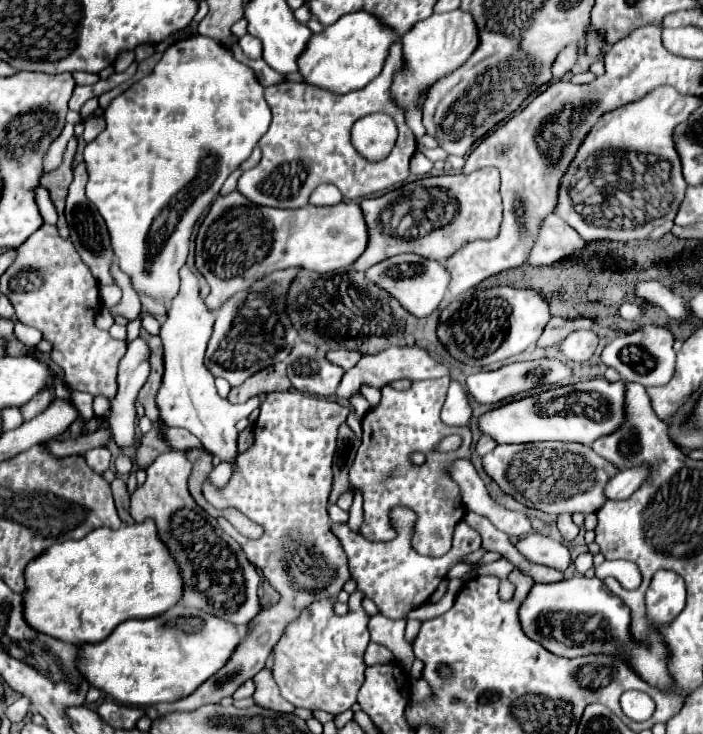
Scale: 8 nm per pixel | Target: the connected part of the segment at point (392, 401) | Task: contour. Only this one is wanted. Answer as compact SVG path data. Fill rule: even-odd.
M445 377L415 381L409 391L383 387L381 403L363 417L362 443L349 471L349 479L363 493L365 521L361 525L361 535L365 539L391 541L395 537L395 529L389 525L387 515L395 505L407 505L419 513L419 521L415 523L413 549L429 557L443 557L451 549L453 529L463 519L465 507L461 501L461 491L447 473L447 467L451 467L455 459L471 459L473 435L469 427L449 427L441 421L441 407L448 387ZM451 433L459 433L463 437L461 449L445 455L435 453L433 447ZM413 452L427 455L427 461L421 467L411 463L410 455Z

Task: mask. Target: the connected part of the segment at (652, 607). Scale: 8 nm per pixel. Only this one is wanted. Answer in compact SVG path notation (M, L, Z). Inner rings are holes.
M657 571L646 592L647 615L653 626L673 621L685 607L685 581L677 573Z

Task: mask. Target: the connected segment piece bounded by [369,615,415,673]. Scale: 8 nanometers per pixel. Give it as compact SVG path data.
M375 615L369 621L371 641L377 641L391 649L397 663L409 673L411 663L415 661L413 647L405 639L405 621L391 621L385 615Z

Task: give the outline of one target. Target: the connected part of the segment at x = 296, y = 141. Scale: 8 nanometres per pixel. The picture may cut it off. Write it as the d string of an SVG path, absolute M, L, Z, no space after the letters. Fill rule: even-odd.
M401 43L391 47L385 69L365 89L337 95L305 83L277 83L265 89L263 97L273 113L269 131L261 137L259 147L263 151L261 163L245 171L239 179L239 193L265 207L297 209L305 207L311 191L321 183L339 187L343 199L363 199L402 187L409 177L409 161L417 149L413 131L407 127L405 109L399 107L391 97L393 75L405 67L401 57ZM369 113L387 113L395 117L399 127L399 139L391 155L383 161L367 161L361 157L349 139L353 123Z

